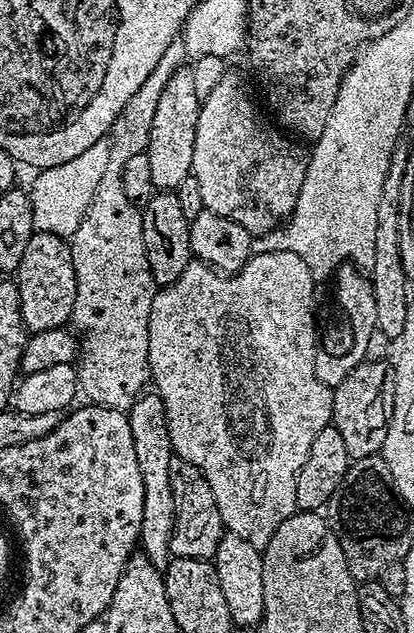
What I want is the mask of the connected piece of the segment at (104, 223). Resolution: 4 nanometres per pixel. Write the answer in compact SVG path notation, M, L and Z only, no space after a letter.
M178 39L171 43L171 47L167 47L167 51L163 53L163 59L159 59L159 63L155 65L155 71L151 71L151 75L147 77L143 87L139 87L139 91L135 91L135 95L131 95L131 99L123 107L123 111L115 119L111 130L111 144L109 147L109 162L107 163L107 171L103 171L103 179L99 179L99 187L95 191L95 195L91 199L91 203L87 207L87 211L83 215L83 219L79 223L79 227L74 231L72 237L68 238L69 250L71 251L71 263L75 263L75 307L73 308L73 316L71 325L79 334L79 368L77 369L77 383L80 392L83 394L86 402L102 405L103 407L111 407L112 409L124 409L128 411L130 407L140 399L141 394L146 392L147 386L150 384L149 376L149 320L151 319L151 303L157 294L158 285L153 281L151 275L151 267L147 259L147 251L143 243L143 219L141 218L142 210L138 206L131 203L131 199L127 199L127 195L123 195L123 163L127 163L127 159L131 159L131 155L139 155L144 153L147 143L149 142L149 132L153 126L155 119L155 107L159 103L159 95L163 95L163 87L167 87L167 79L171 79L171 75L176 69L182 68L186 62L184 40Z

